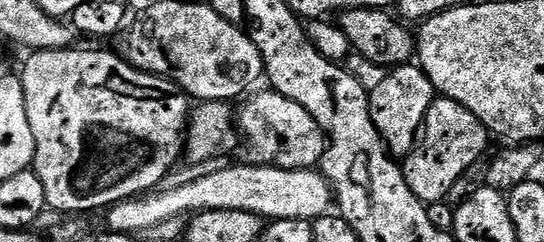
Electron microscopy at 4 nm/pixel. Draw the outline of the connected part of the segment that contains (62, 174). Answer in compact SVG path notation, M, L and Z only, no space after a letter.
M37 51L29 54L24 63L22 78L26 93L26 117L30 117L30 129L34 129L36 142L36 162L34 170L42 181L42 189L46 189L46 201L51 210L67 213L67 211L96 211L99 207L111 208L125 200L137 198L153 189L159 188L168 178L168 172L177 166L182 159L184 140L190 118L190 97L177 83L164 79L161 75L152 75L149 71L140 71L132 67L122 57L107 55L104 51Z

